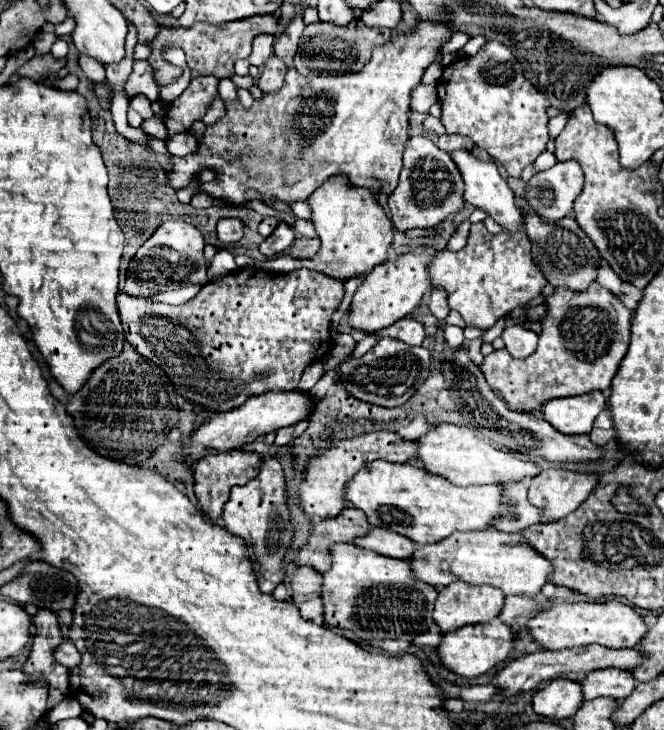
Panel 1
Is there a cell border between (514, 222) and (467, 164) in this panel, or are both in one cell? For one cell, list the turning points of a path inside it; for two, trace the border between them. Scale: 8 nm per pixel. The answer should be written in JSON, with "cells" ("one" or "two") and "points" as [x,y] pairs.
{"cells":"one","points":[[495,193]]}

